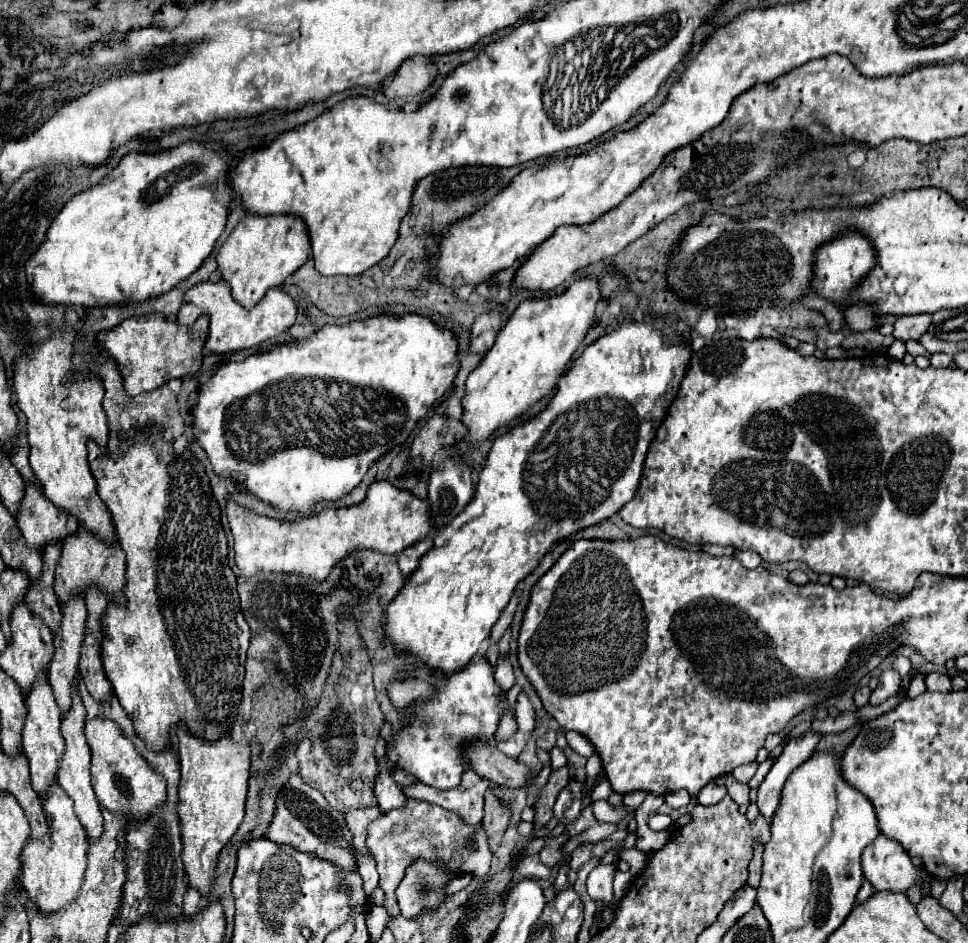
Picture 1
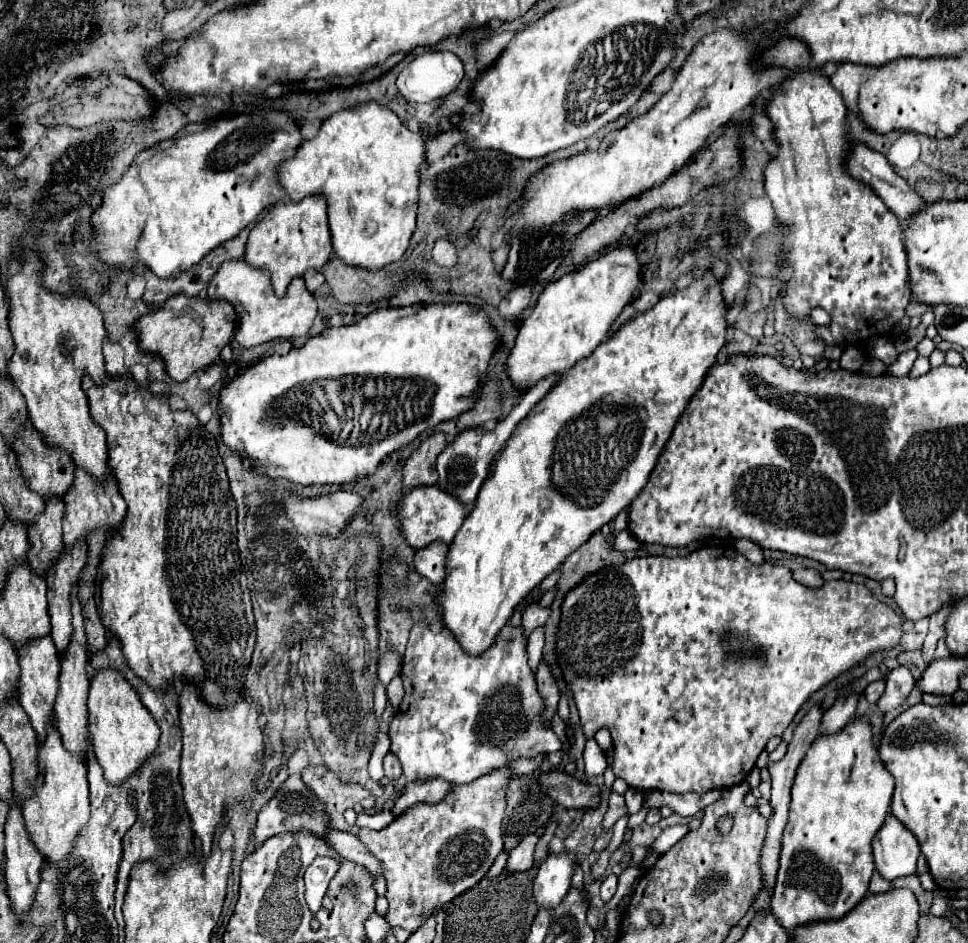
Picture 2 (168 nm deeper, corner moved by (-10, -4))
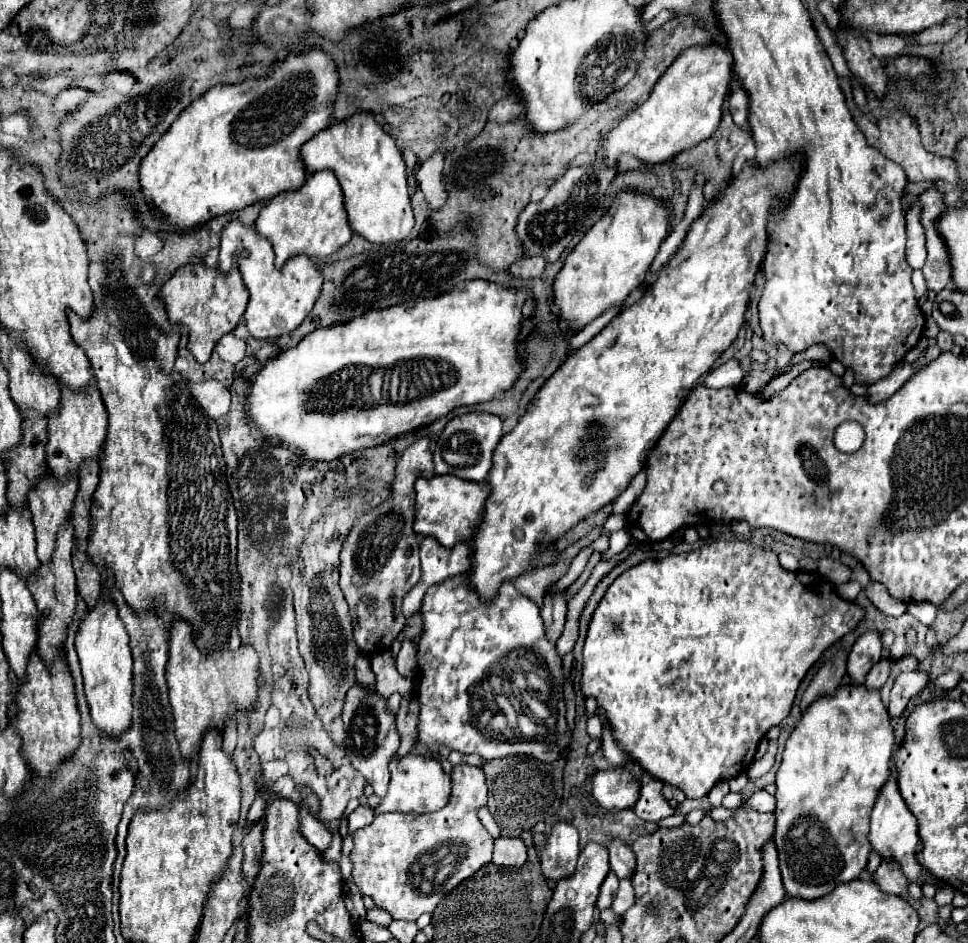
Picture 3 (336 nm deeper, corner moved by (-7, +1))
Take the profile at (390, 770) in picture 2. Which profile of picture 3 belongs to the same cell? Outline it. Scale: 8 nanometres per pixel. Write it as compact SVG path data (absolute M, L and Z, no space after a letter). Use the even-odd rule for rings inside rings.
M355 683L345 697L345 707L341 715L347 731L345 751L351 759L353 767L361 771L367 783L373 788L374 794L380 799L387 793L390 772L387 769L391 755L399 749L399 733L395 727L395 715L387 709L387 699L377 693L377 689L369 689L363 683Z

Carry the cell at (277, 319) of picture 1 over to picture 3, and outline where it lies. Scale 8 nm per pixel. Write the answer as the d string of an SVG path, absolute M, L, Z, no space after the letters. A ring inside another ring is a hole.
M229 221L223 229L217 267L223 271L229 271L233 255L239 259L239 271L241 271L243 283L251 293L251 299L245 311L245 323L249 333L257 339L271 339L297 329L313 309L315 299L319 297L319 291L321 291L323 277L317 265L307 255L297 255L291 261L287 261L281 269L277 269L273 265L275 253L273 253L271 241L263 239L263 235L255 231L255 227L247 227L239 221Z

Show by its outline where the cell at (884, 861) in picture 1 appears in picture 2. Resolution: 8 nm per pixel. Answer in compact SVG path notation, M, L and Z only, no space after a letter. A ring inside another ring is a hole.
M888 814L880 832L876 834L872 850L876 870L888 882L916 872L920 846L916 838L892 814Z

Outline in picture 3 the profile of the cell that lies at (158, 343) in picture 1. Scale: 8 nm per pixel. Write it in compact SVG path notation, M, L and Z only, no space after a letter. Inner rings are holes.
M199 261L179 267L173 277L161 287L161 299L167 303L169 319L189 329L187 347L193 357L199 363L207 363L217 341L237 327L239 317L247 309L249 291L243 285L237 267L231 267L229 273L223 273L219 267L207 267L205 261Z

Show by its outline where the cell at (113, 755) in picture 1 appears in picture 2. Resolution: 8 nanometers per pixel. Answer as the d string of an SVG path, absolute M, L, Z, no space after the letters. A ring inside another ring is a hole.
M100 670L90 680L88 710L92 748L98 764L104 768L104 780L112 786L124 784L156 752L160 730L150 712L140 704L138 694L126 684L124 676L114 670Z

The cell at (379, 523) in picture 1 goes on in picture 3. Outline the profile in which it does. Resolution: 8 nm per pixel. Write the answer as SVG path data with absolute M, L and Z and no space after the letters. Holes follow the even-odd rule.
M435 475L431 479L417 479L417 517L415 533L435 537L443 547L453 547L455 543L469 541L475 537L479 521L485 511L485 501L489 497L487 483L467 483L455 475Z

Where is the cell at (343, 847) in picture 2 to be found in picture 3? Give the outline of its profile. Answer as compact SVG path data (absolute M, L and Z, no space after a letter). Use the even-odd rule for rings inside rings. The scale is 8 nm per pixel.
M309 813L301 815L299 823L301 823L301 833L305 835L305 839L313 847L317 847L319 851L323 851L323 849L327 849L331 845L331 831L327 829L327 825L323 825L321 821L317 821Z

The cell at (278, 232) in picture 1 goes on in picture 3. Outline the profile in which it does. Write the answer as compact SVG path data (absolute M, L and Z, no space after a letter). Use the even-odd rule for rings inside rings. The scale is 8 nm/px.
M333 171L311 173L301 189L269 199L257 217L255 229L273 243L277 267L295 255L309 255L311 259L329 257L353 237L351 225L347 223L347 211L343 207L343 191Z

